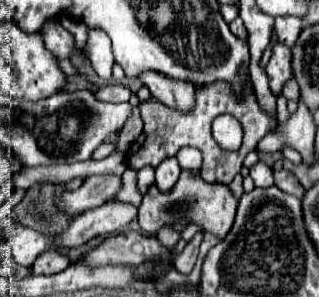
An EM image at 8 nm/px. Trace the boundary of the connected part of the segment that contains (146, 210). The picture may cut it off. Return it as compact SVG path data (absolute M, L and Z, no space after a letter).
M182 170L178 182L174 184L174 188L170 192L160 192L156 184L152 184L146 194L142 196L142 204L140 204L140 212L138 212L138 220L144 232L148 234L156 234L158 228L162 228L164 224L176 224L180 220L198 224L200 228L204 228L206 232L224 238L228 234L228 228L232 226L232 216L236 214L236 204L238 200L232 196L230 188L222 182L204 182L200 172L192 172L192 170Z

